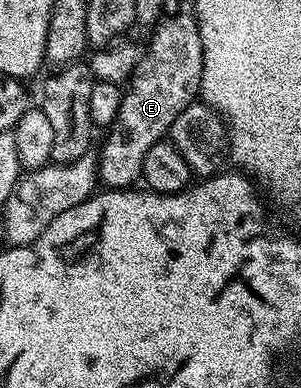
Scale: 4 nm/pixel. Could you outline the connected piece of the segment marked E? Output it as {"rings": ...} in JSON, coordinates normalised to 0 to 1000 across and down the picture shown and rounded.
{"rings":[[[535,52],[502,80],[505,101],[492,108],[492,131],[488,124],[475,131],[468,155],[445,175],[435,204],[422,214],[405,278],[369,325],[355,327],[359,351],[336,371],[332,387],[326,376],[319,443],[329,466],[355,487],[405,490],[435,482],[449,472],[439,466],[465,459],[472,412],[485,412],[485,392],[498,392],[498,381],[512,381],[512,371],[548,363],[578,309],[601,299],[621,273],[654,260],[671,216],[671,165],[678,162],[671,93],[658,82],[658,62],[648,52],[585,54],[598,52]]]}

